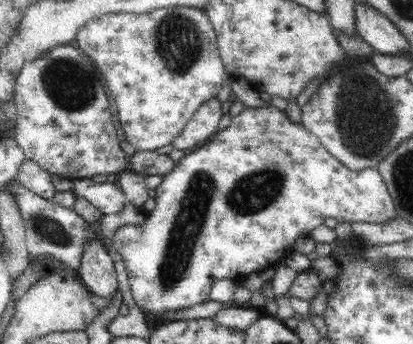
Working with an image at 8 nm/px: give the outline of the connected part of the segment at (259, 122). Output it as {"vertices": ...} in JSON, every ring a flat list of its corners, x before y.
{"vertices":[[247,107,239,117,235,117,231,121,229,129,219,131,213,139,209,139,197,151,185,153,185,157,173,167,173,171,163,177,163,183,157,187,157,199,155,201,157,201,157,209,147,213,145,225,123,225,113,235,115,247,121,253,121,257,125,261,125,267,127,267,127,273,129,273,133,301,141,309,147,309,147,311,153,311,153,313,207,303,207,301,211,301,211,287,213,287,215,281,235,279,235,277,243,277,243,275,249,277,251,273,263,273,271,267,277,267,277,265,285,263,285,259,295,251,295,241,301,239,301,237,309,237,313,233,313,229,323,225,325,219,329,219,329,217,335,217,339,223,349,221,349,223,381,223,381,225,385,225,387,221,397,217,393,197,391,197,389,187,387,187,379,169,361,169,361,171,345,169,323,149,323,143,319,141,317,135,313,135,303,123,293,125,287,119,287,115,279,109,275,109,275,107,269,107,269,109,249,109]]}

